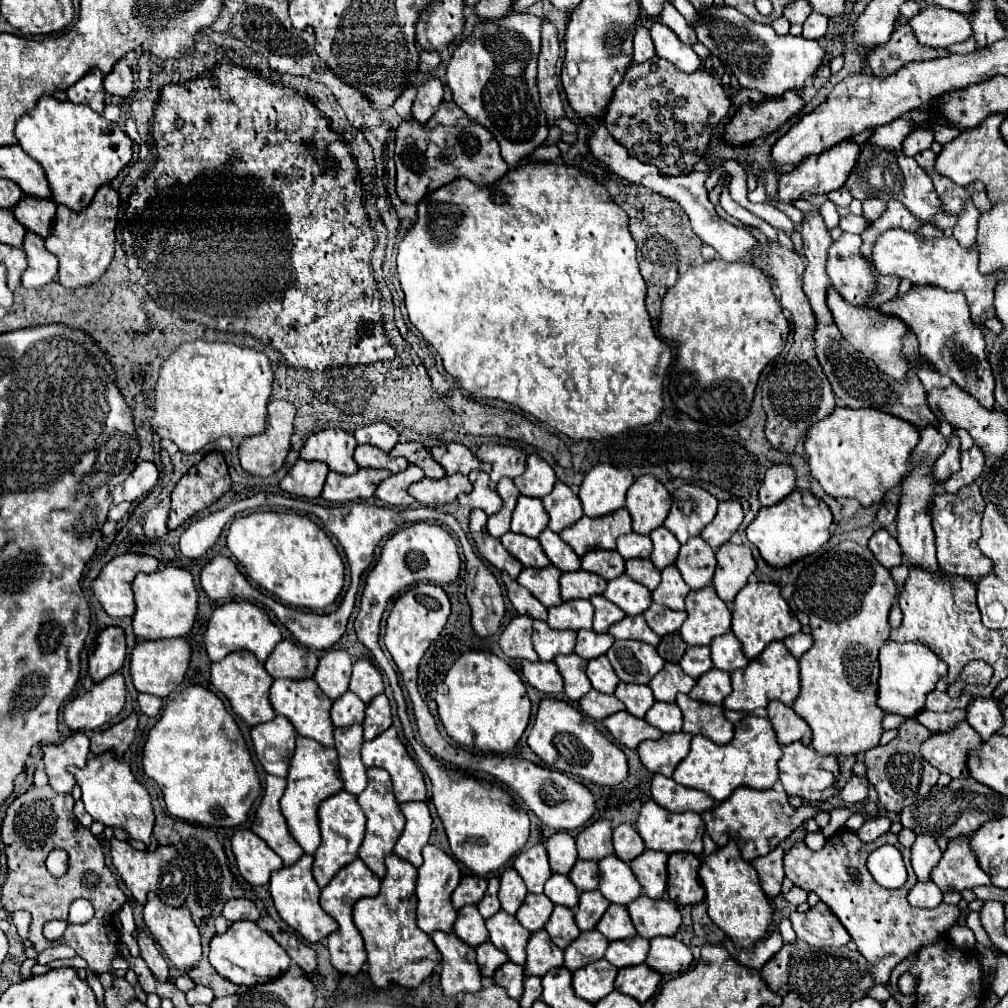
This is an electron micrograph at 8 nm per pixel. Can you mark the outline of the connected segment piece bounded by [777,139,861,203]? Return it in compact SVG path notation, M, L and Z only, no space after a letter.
M847 139L843 143L837 143L835 147L819 153L819 155L811 155L807 159L803 159L793 171L789 173L781 173L781 179L779 179L779 199L789 203L793 199L799 199L801 193L809 191L809 193L829 193L829 191L835 191L835 189L841 189L843 183L847 181L847 177L851 175L851 171L855 169L855 165L859 163L859 151L861 151L861 145L857 145L855 141Z

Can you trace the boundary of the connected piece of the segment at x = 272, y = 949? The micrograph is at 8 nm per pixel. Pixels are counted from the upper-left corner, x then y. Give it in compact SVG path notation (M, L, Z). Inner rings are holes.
M235 921L225 933L215 935L211 939L209 961L223 979L247 987L269 983L281 977L291 965L291 959L285 953L285 949L279 943L275 943L275 939L253 921Z

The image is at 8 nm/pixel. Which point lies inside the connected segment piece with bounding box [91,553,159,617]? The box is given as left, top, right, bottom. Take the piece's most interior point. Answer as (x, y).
(114, 587)

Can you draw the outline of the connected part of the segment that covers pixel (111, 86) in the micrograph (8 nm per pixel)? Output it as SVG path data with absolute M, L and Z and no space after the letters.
M127 57L119 59L119 63L115 63L111 73L105 75L103 87L105 87L105 91L119 95L119 97L127 97L133 91L133 75L131 75L131 67L127 63Z

